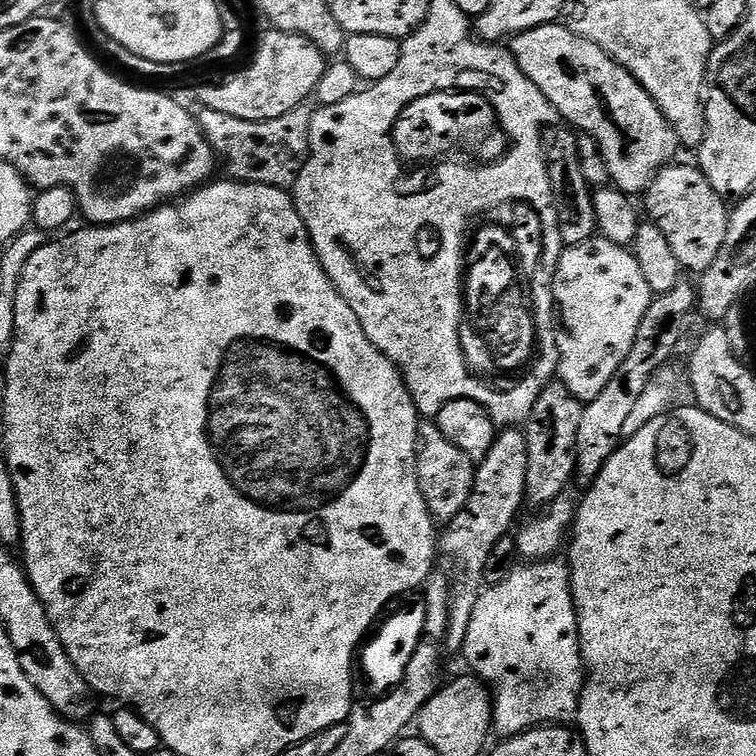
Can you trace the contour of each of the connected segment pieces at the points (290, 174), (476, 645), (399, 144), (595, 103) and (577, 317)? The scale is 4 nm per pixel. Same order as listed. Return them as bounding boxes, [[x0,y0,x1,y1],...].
[[197,105,313,190],[462,558,586,737],[392,90,510,162],[510,22,682,198],[550,238,654,402]]

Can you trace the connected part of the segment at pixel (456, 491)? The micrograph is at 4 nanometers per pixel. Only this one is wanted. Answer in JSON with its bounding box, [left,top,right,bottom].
[416,422,476,522]

